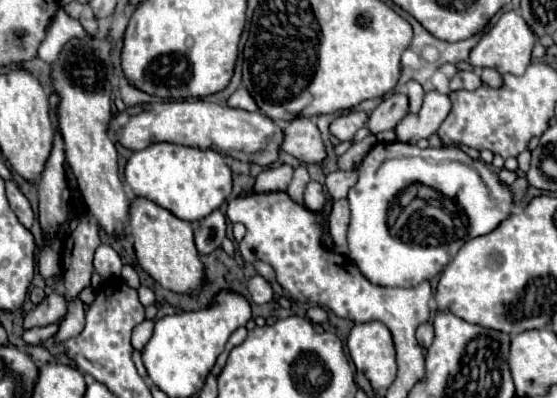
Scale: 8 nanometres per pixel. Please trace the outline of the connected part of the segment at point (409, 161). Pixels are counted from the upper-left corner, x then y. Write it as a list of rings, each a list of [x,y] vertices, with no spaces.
[[[377,143],[361,161],[361,165],[357,167],[359,179],[355,183],[355,187],[349,191],[349,207],[351,207],[351,223],[349,223],[349,233],[347,233],[347,241],[349,241],[349,259],[359,267],[359,271],[375,285],[383,285],[383,287],[417,287],[423,281],[431,281],[435,279],[445,265],[457,255],[457,251],[473,237],[479,235],[487,235],[489,231],[493,231],[511,211],[511,201],[509,195],[505,191],[505,197],[493,197],[493,193],[489,193],[487,185],[483,183],[479,171],[473,167],[473,163],[469,157],[465,157],[465,161],[457,161],[455,159],[455,149],[445,149],[445,147],[427,147],[427,149],[419,149],[417,145],[409,145],[409,143]]]

